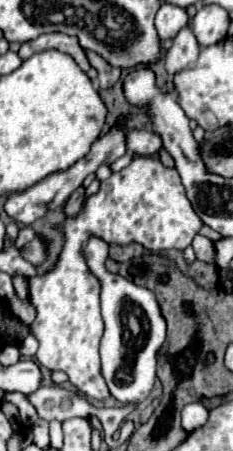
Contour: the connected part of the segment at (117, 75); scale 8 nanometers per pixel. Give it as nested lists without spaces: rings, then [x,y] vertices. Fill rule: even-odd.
[[[87,51],[87,55],[89,55],[91,65],[99,71],[99,85],[101,85],[101,89],[111,89],[111,87],[121,79],[121,69],[111,67],[111,65],[109,65],[103,57],[99,57],[97,53]]]

